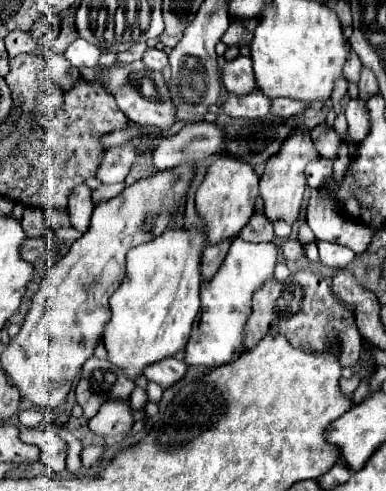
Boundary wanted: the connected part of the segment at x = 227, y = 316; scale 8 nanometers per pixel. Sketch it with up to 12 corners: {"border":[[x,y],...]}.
{"border":[[237,237],[201,283],[185,365],[245,351],[251,299],[277,265],[275,243]]}

